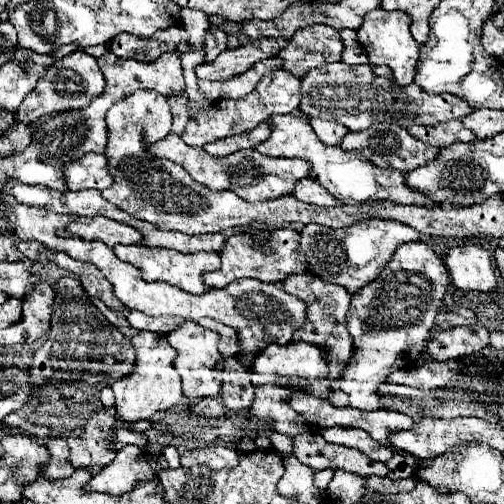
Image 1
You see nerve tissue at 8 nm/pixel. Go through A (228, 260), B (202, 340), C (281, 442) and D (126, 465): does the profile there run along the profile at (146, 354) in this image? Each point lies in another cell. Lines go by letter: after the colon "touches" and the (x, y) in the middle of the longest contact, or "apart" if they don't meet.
A: apart
B: touches (173, 365)
C: apart
D: touches (131, 444)

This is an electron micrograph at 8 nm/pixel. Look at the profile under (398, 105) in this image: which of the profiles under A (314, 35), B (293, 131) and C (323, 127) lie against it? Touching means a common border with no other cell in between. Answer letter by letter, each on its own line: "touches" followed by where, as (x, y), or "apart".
A: touches (320, 66)
B: touches (303, 116)
C: touches (331, 119)

